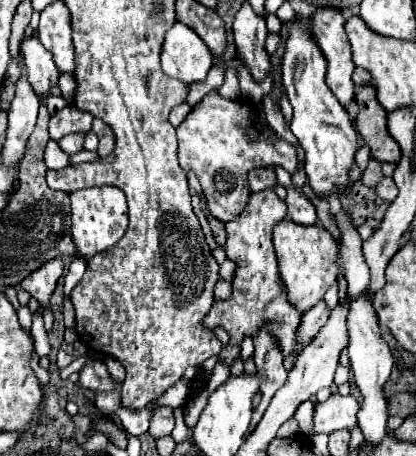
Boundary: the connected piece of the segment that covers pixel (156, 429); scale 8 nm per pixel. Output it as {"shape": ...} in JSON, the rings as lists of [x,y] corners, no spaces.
{"shape":[[[157,406],[153,410],[153,418],[151,418],[151,426],[149,426],[149,434],[153,438],[161,438],[171,434],[171,430],[175,428],[175,416],[173,416],[173,408],[171,406]]]}

